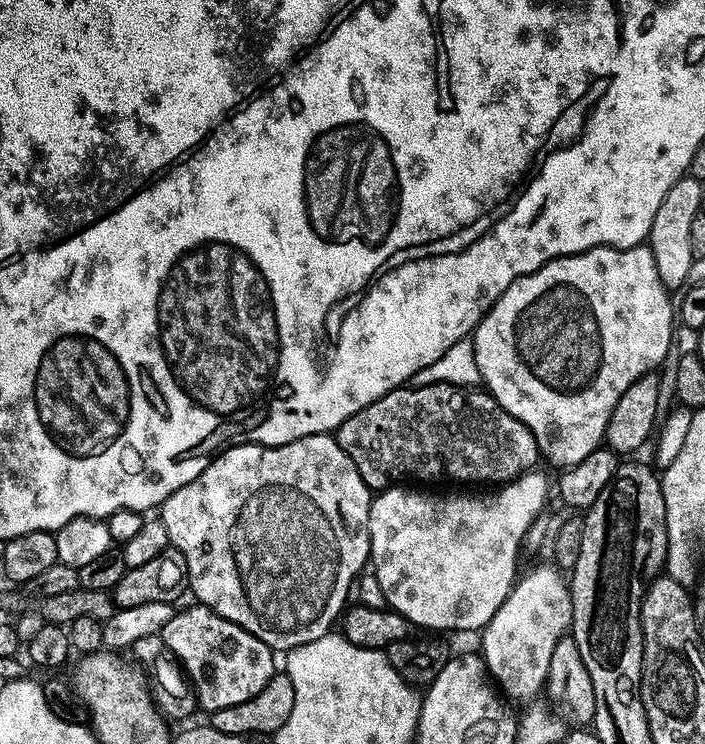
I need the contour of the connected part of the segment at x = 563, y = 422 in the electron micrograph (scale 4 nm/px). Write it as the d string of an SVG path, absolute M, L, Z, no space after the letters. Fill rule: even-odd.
M641 246L621 252L618 248L595 248L589 252L583 252L577 256L562 256L559 260L551 260L542 270L538 270L532 276L522 278L502 294L502 298L489 310L482 323L478 325L474 333L476 345L476 361L480 367L480 379L483 387L498 401L505 410L518 422L522 422L534 434L534 438L540 447L541 457L549 460L559 470L567 470L586 462L590 454L594 454L605 443L610 418L622 402L622 398L643 376L655 373L656 367L672 352L672 323L678 320L674 311L674 300L671 300L669 289L664 287L662 278L658 274L658 266L654 262L654 254L651 247ZM586 344L606 344L606 348L616 348L616 360L586 346Z

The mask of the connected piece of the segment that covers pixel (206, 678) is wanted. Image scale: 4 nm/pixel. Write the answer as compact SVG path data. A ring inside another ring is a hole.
M195 607L177 611L176 617L165 626L162 641L186 673L199 707L211 714L258 698L278 675L277 653L264 640L254 638L248 628L240 628L209 608Z

